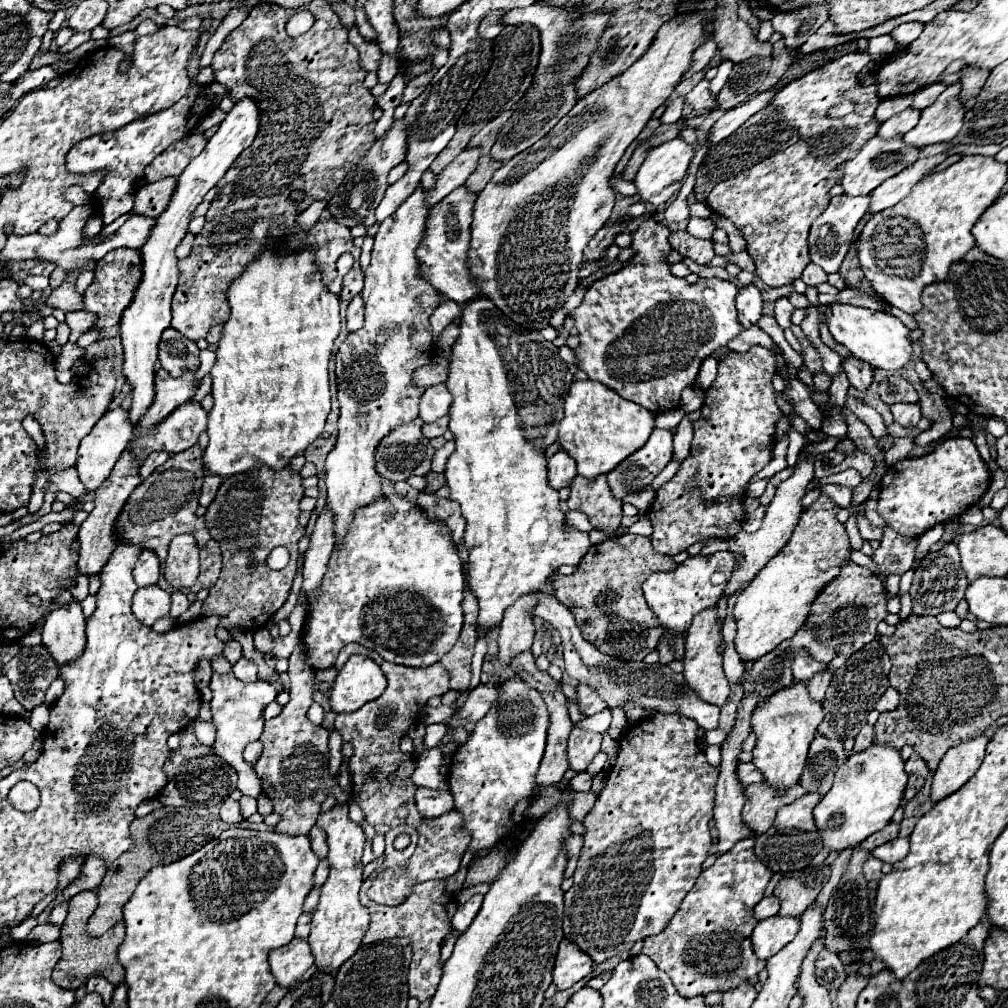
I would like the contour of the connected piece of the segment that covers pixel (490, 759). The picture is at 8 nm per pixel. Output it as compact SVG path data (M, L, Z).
M510 676L500 682L496 704L476 724L468 742L458 746L452 756L448 774L454 808L464 816L464 828L472 834L468 852L492 848L512 834L516 824L524 820L530 798L538 792L536 772L546 746L550 714L542 694L524 684L520 676Z

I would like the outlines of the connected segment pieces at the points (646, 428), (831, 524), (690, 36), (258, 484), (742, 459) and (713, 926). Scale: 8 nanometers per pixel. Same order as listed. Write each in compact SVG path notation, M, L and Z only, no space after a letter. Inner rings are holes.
M576 380L570 388L568 400L564 404L564 418L558 430L558 442L574 458L578 474L584 478L596 478L600 474L612 472L622 460L640 450L654 430L652 412L632 404L610 388L604 388L592 380Z
M820 494L820 498L804 510L796 532L790 542L768 560L762 572L748 584L748 588L738 596L734 606L734 618L738 624L736 650L742 658L758 660L760 656L772 652L780 642L792 638L810 616L812 600L840 574L842 562L850 560L850 542L844 524L838 522L838 504Z
M688 14L686 18L672 18L670 22L666 22L660 32L656 34L656 40L652 42L652 46L648 48L646 56L642 56L638 62L634 62L628 72L624 72L622 76L610 80L608 84L604 84L602 88L594 90L592 94L588 94L586 98L580 98L576 102L576 106L556 124L556 128L552 128L552 132L548 132L540 142L532 144L526 152L520 152L516 158L508 160L502 164L500 170L496 170L496 174L490 178L490 182L486 184L486 188L478 194L476 198L476 204L474 204L474 220L472 220L472 240L470 240L470 252L468 252L468 266L470 266L470 272L474 274L474 278L478 280L478 286L480 290L492 300L498 304L498 308L510 318L514 320L516 324L520 324L522 328L528 328L528 330L542 330L544 326L548 326L548 320L550 316L562 308L564 300L574 292L574 288L578 286L578 272L580 272L580 262L582 262L582 250L584 246L588 244L588 240L608 222L610 214L612 214L612 208L614 208L614 190L610 186L610 176L614 174L614 168L618 164L618 160L622 158L624 150L630 146L632 140L636 140L636 136L642 132L642 128L646 126L646 122L652 118L652 112L662 106L670 94L674 92L674 88L678 86L682 74L688 70L688 66L692 64L692 52L698 44L702 44L706 40L704 36L704 16L702 14Z
M290 464L282 470L260 466L222 482L214 502L206 510L206 524L212 538L220 544L224 564L218 582L210 588L210 594L202 604L204 616L220 616L222 628L238 626L256 630L286 602L296 578L298 542L306 532L298 522L302 498L302 476L296 474ZM276 546L286 546L292 554L292 560L282 570L270 570L266 566L266 558ZM252 562L256 562L256 572L246 572Z
M752 346L744 354L728 352L728 356L718 362L718 378L706 390L702 416L694 424L694 440L690 456L680 464L680 470L674 474L674 478L658 488L656 500L648 510L648 518L654 526L652 546L656 552L674 556L706 538L728 540L742 530L744 508L742 500L736 498L746 490L750 478L758 474L772 460L772 450L776 444L776 424L782 418L782 410L776 404L776 394L772 388L774 374L776 374L776 356L762 346ZM718 496L730 496L734 500L726 504L706 504Z
M754 838L740 840L730 852L722 854L708 870L704 870L684 898L680 912L672 918L672 924L658 936L644 940L642 952L670 976L682 996L732 990L766 966L765 960L754 956L750 936L758 924L754 906L764 898L772 872L756 860L754 842Z

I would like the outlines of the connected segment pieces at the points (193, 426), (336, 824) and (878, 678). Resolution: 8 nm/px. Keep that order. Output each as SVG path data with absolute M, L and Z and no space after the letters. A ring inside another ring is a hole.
M186 402L162 420L154 430L132 442L134 456L144 462L154 450L166 450L170 454L184 452L198 442L198 436L206 430L206 412L196 402Z
M334 806L332 810L320 814L318 826L328 836L328 860L330 860L330 876L322 886L322 896L318 908L312 916L312 930L308 942L312 946L312 954L316 956L316 970L334 974L348 958L356 954L362 944L362 938L370 926L370 914L360 904L358 892L362 886L362 846L364 846L364 830L348 818L348 806Z
M876 636L870 644L866 644L864 648L860 648L856 654L852 654L844 666L840 666L834 674L834 680L830 684L830 688L826 690L826 698L824 698L824 720L818 728L818 732L826 738L832 740L848 740L848 738L856 738L862 724L866 724L868 714L876 708L878 698L886 692L888 688L888 672L890 672L890 656L886 652L882 652L882 644L880 644L880 636Z

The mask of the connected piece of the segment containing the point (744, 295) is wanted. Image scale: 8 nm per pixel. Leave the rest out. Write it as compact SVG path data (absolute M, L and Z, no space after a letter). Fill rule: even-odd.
M754 284L742 288L738 298L736 298L736 306L738 306L740 326L744 330L754 326L762 316L762 292Z

